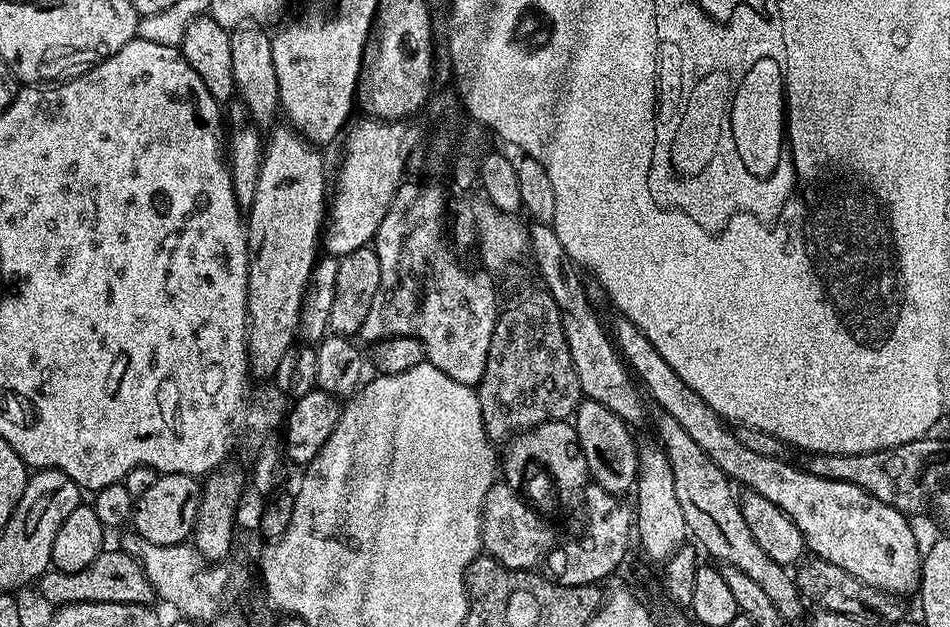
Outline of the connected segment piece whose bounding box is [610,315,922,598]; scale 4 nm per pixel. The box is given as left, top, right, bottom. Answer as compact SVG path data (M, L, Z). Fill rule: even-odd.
M617 315L615 319L610 324L610 335L632 374L638 377L643 391L650 398L652 395L661 411L670 414L670 418L675 418L686 429L686 434L710 454L729 480L737 485L744 484L740 486L762 494L762 498L770 498L778 510L785 512L794 526L802 530L805 549L813 557L834 562L834 566L850 570L854 578L883 592L891 592L897 598L919 589L922 544L920 548L905 513L894 506L886 506L886 502L878 502L878 498L850 482L814 478L814 474L804 471L803 467L788 464L787 459L770 458L742 446L735 431L709 404L702 402L674 370L670 370L670 362L654 350L654 342L625 316Z

